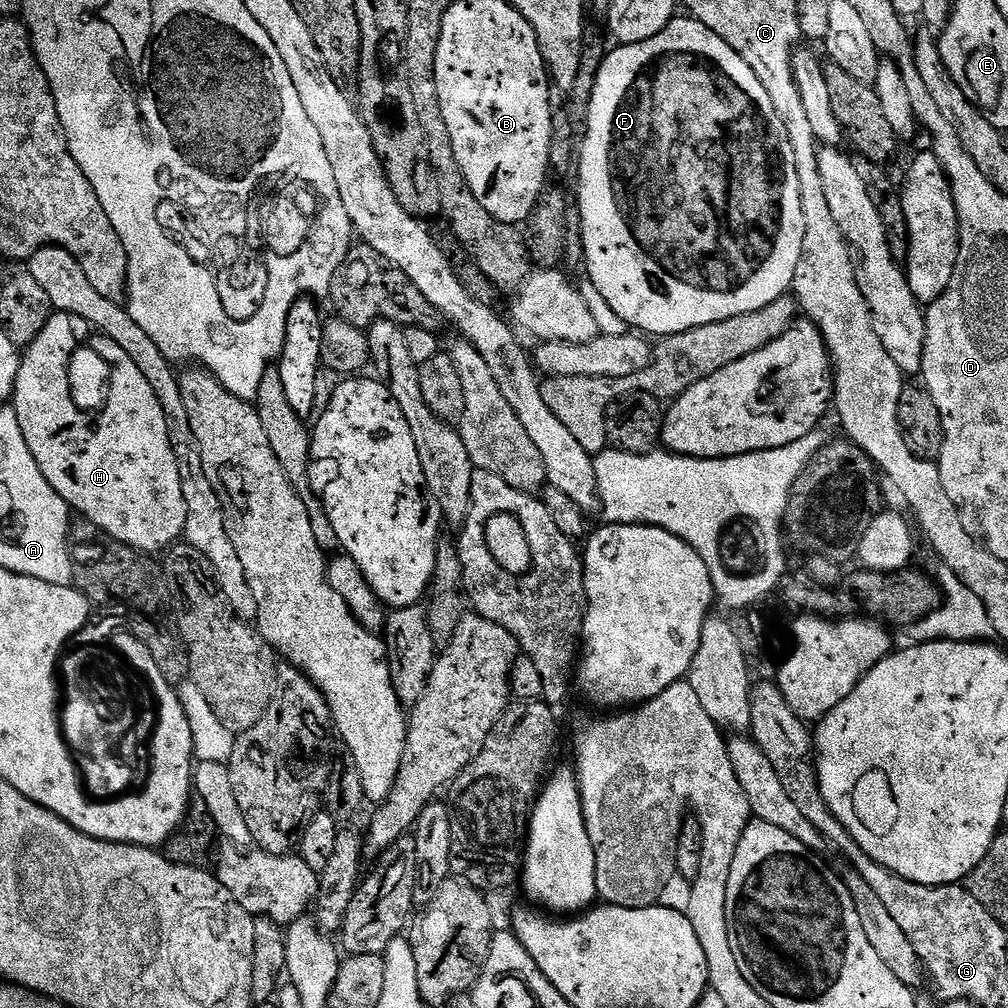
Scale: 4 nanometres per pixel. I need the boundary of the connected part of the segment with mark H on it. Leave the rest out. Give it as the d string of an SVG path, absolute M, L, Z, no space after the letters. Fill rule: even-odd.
M56 312L46 326L42 326L38 338L23 349L16 375L16 391L11 399L18 426L22 426L22 438L26 438L26 446L30 446L30 454L34 454L34 462L38 462L38 470L42 470L46 482L54 486L73 513L81 512L87 523L98 526L110 538L141 554L163 553L183 537L188 513L186 498L182 498L182 478L168 433L168 419L158 402L158 394L154 394L142 370L134 366L134 358L130 358L126 350L113 347L110 356L114 363L111 365L108 399L95 413L96 421L92 424L93 417L79 411L71 396L68 367L78 347L72 324L73 317L65 312Z

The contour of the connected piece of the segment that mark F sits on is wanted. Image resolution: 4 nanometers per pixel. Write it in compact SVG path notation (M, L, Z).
M674 18L658 34L654 34L654 38L650 38L646 42L621 44L613 47L613 52L611 49L605 55L600 64L600 72L596 76L594 94L590 102L588 126L582 137L582 147L578 153L578 172L580 168L578 187L581 202L582 234L584 235L583 263L586 267L588 266L587 279L598 290L598 294L602 294L602 298L606 298L610 310L614 310L614 314L618 314L618 318L622 318L622 322L628 324L629 329L640 334L647 334L649 337L656 336L655 338L673 336L691 328L722 322L726 318L734 318L738 314L750 314L754 310L762 310L762 306L770 306L770 302L774 302L791 289L794 274L798 270L798 258L802 258L802 238L804 237L802 202L798 190L798 170L794 170L794 150L790 146L786 126L778 118L778 114L774 110L774 102L770 102L770 94L766 94L766 86L762 86L762 82L758 82L758 74L754 74L754 70L750 70L750 66L746 66L746 62L741 56L730 46L726 46L726 42L722 42L722 38L718 38L718 34L714 34L714 30L710 30L702 22L691 18L680 19Z

